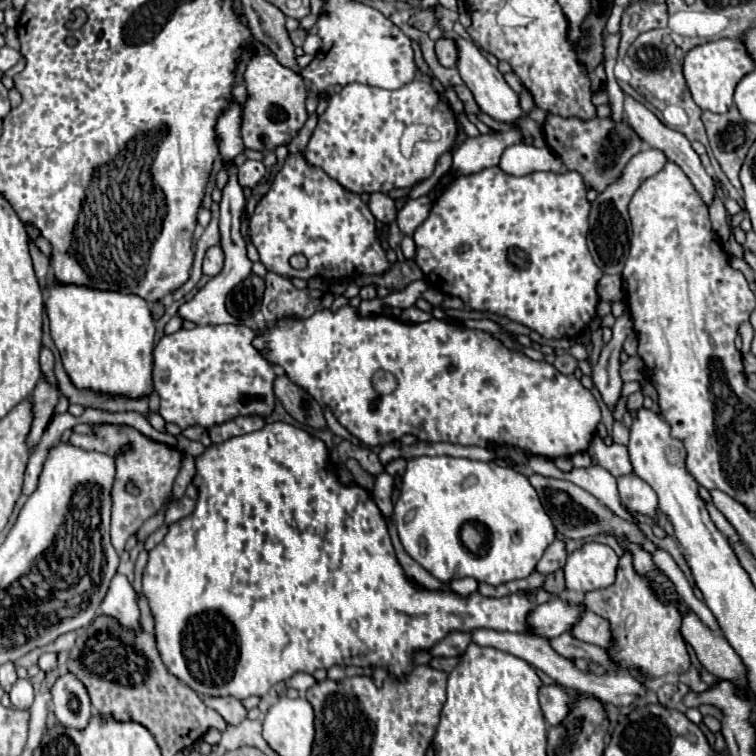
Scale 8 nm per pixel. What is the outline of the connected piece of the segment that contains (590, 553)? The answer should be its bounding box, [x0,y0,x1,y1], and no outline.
[564,542,618,592]

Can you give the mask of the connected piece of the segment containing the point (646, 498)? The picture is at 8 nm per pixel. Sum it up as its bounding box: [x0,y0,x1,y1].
[618,474,658,520]

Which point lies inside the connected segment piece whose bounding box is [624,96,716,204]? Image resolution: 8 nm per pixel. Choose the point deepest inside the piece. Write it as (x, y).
(676, 147)

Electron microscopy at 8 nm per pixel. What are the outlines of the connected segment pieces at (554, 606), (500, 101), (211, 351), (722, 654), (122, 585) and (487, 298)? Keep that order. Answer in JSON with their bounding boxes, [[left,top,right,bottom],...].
[[526,598,582,638],[452,36,524,122],[154,324,276,430],[682,612,748,686],[102,574,140,630],[412,166,602,338]]

